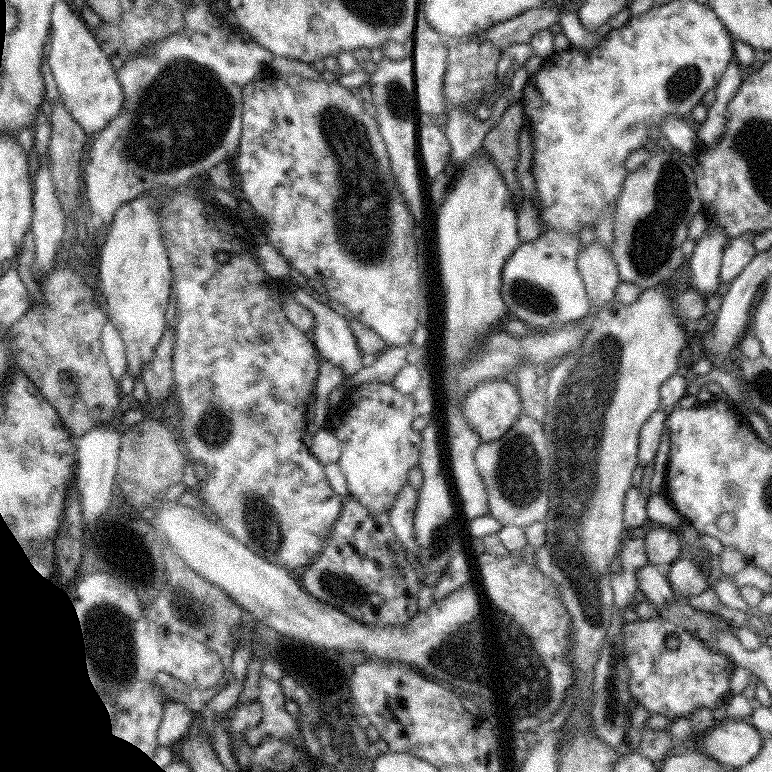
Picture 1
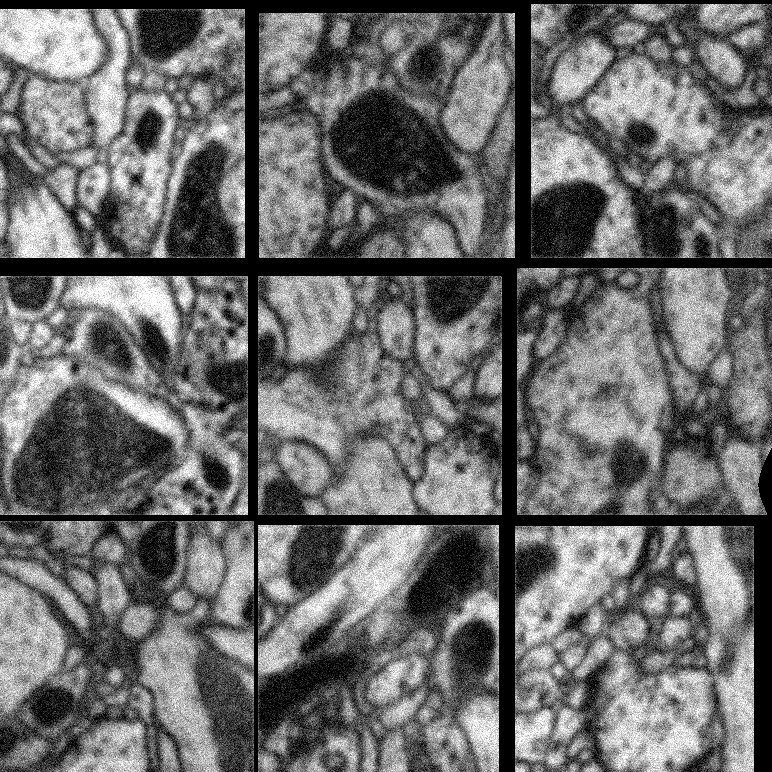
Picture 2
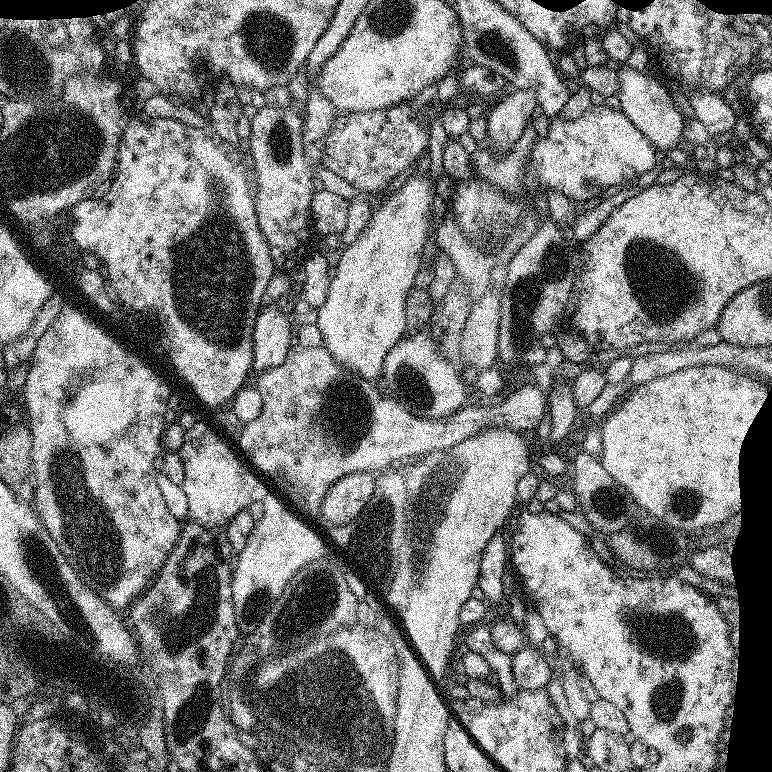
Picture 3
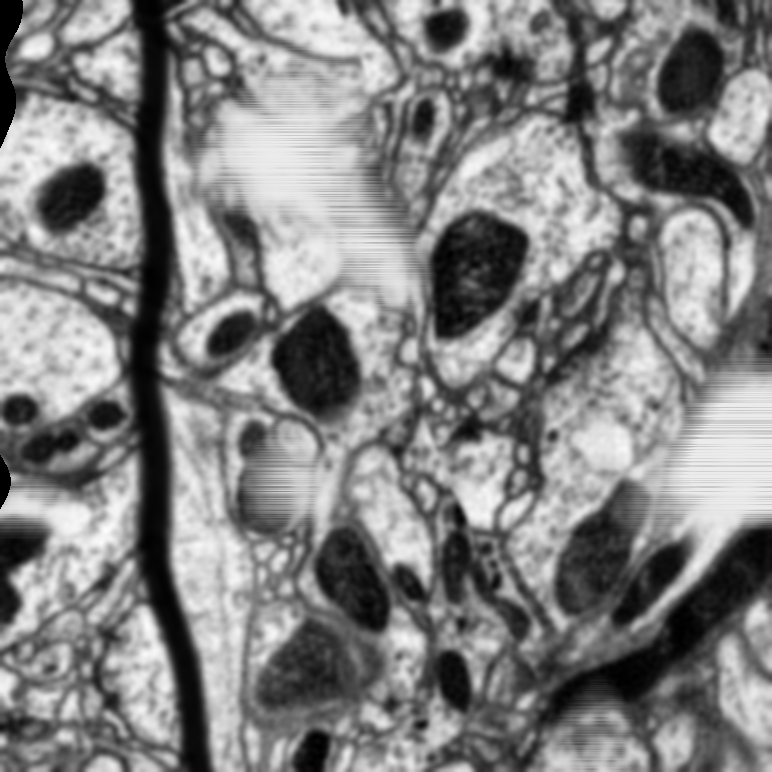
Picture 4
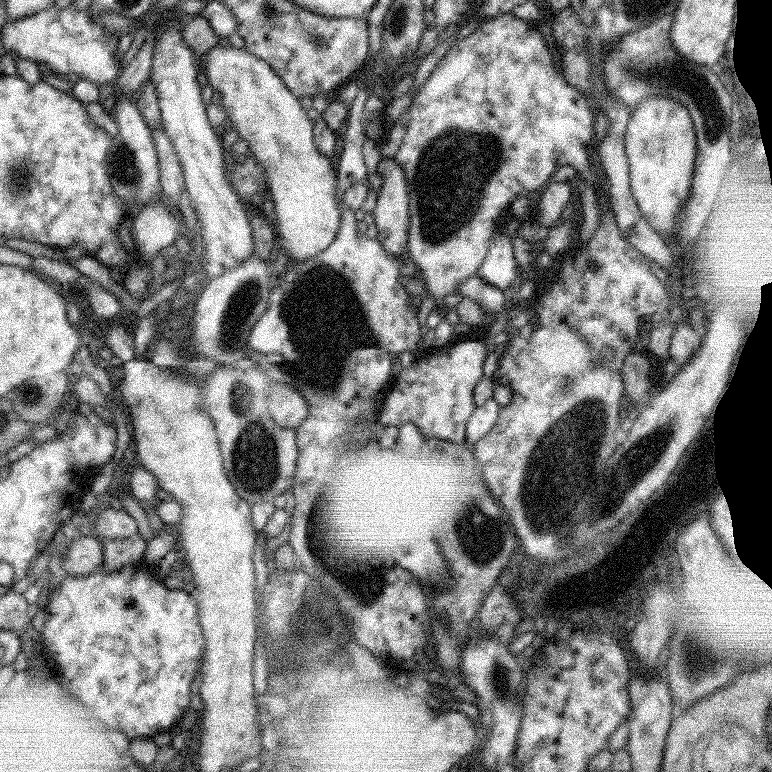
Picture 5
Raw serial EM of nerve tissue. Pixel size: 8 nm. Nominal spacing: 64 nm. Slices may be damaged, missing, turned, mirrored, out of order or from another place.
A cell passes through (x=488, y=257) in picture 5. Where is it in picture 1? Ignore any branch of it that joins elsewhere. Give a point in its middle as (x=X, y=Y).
(x=333, y=336)

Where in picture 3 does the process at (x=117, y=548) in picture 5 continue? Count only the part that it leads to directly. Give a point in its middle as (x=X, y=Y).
(x=480, y=642)

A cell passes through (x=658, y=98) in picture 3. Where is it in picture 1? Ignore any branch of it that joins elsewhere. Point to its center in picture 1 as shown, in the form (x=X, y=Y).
(x=751, y=18)

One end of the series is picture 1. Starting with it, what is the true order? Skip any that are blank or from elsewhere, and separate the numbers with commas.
1, 2, 3, 4, 5

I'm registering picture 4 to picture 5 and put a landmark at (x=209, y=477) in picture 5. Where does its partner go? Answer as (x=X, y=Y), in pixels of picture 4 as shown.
(x=205, y=512)

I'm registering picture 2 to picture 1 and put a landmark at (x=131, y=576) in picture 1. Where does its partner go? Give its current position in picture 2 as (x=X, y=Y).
(x=445, y=597)

